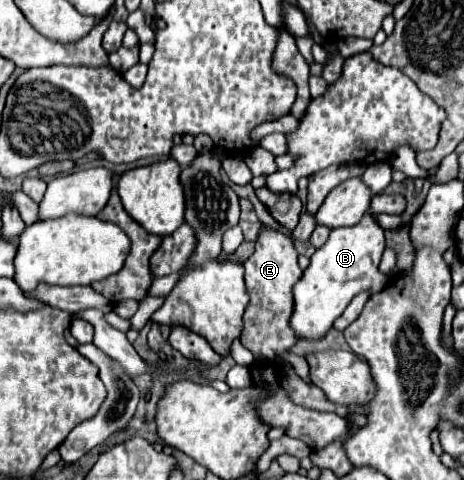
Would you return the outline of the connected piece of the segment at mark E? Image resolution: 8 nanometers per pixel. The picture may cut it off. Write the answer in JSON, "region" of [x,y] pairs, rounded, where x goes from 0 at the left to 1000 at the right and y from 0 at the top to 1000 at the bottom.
{"region":[[[565,475],[547,529],[522,550],[530,600],[539,613],[539,638],[526,654],[522,717],[547,738],[552,750],[586,754],[599,733],[625,729],[642,708],[642,700],[625,683],[625,658],[634,646],[629,600],[651,579],[651,563],[642,554],[638,533],[642,529],[625,492],[612,492],[599,479]]]}

